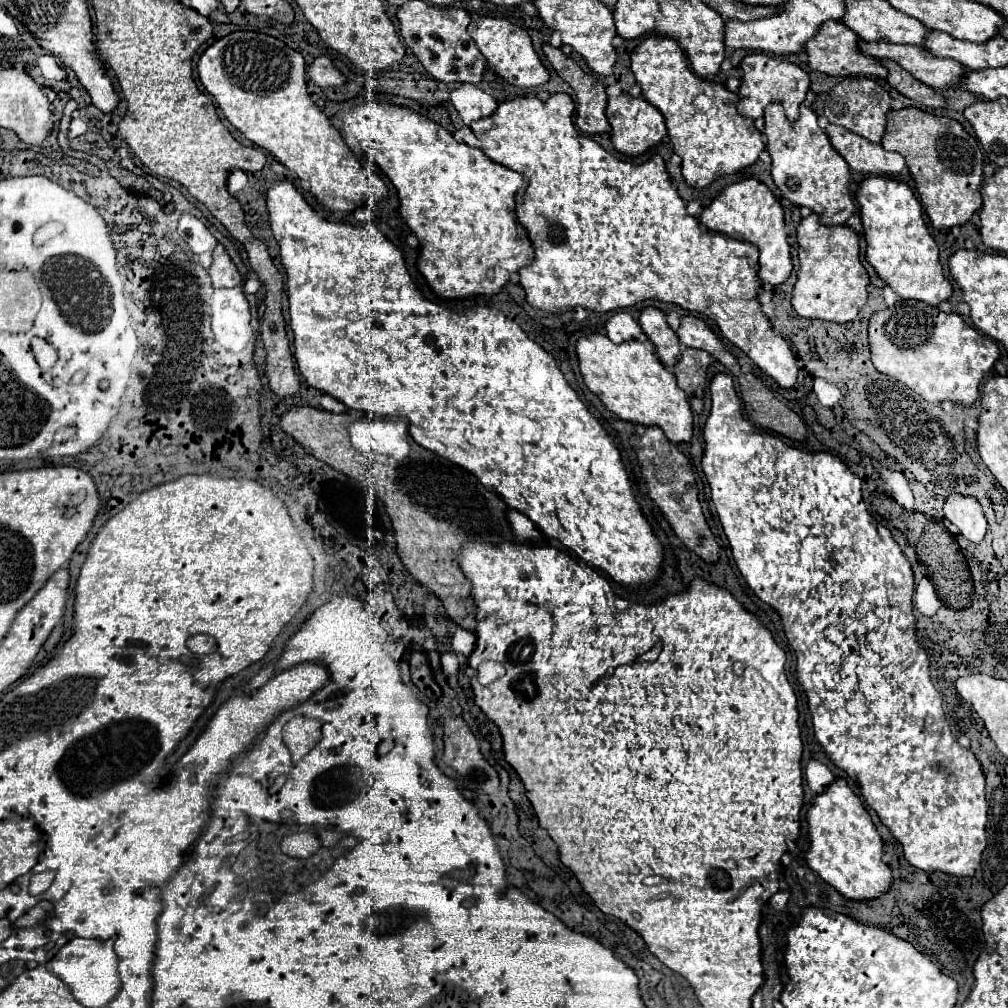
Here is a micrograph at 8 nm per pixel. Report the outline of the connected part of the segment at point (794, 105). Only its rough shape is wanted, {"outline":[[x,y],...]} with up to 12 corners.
{"outline":[[771,54],[743,58],[741,116],[777,102],[799,118],[809,74]]}

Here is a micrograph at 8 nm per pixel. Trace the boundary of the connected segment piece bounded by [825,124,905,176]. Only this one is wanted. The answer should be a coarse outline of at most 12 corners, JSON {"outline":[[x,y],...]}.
{"outline":[[843,126],[825,130],[855,172],[897,176],[905,158]]}

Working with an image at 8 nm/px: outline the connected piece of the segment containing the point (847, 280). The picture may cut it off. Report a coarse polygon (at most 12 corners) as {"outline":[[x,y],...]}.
{"outline":[[813,212],[797,226],[793,310],[855,320],[869,274],[859,234]]}

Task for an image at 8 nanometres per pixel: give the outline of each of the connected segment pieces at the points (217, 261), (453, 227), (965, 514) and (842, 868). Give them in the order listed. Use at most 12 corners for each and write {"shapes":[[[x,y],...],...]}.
{"shapes":[[[223,244],[213,250],[209,276],[215,288],[241,284]],[[413,108],[343,124],[397,188],[441,298],[533,258],[523,176]],[[947,496],[943,514],[963,538],[979,544],[987,532],[973,496]],[[843,778],[807,810],[807,864],[853,900],[893,882]]]}

